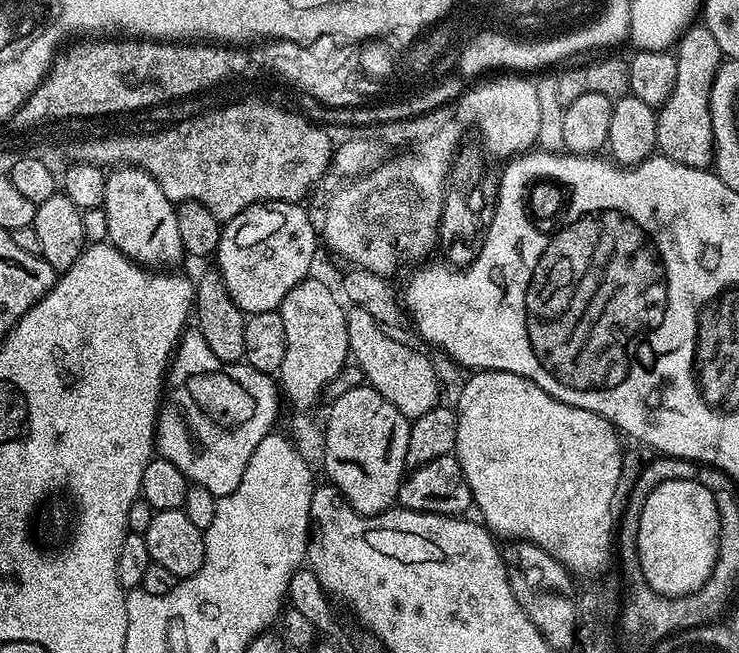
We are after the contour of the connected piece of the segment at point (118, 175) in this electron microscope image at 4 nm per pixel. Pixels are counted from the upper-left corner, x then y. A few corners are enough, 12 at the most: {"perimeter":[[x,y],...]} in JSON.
{"perimeter":[[116,166],[102,205],[123,256],[172,270],[176,204],[146,170]]}

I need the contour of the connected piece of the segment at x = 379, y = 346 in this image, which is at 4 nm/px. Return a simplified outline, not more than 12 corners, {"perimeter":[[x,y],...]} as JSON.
{"perimeter":[[365,309],[346,311],[349,353],[409,420],[439,405],[435,363]]}

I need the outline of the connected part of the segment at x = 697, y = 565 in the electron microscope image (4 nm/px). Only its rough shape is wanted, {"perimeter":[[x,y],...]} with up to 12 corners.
{"perimeter":[[662,482],[638,522],[644,581],[698,590],[718,558],[714,494]]}

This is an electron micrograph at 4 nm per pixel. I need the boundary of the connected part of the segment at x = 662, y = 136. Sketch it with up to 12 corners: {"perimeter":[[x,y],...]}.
{"perimeter":[[696,22],[674,45],[678,76],[656,114],[659,155],[714,160],[710,86],[722,63]]}

